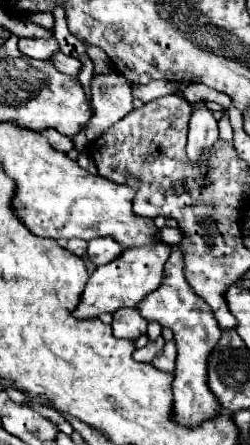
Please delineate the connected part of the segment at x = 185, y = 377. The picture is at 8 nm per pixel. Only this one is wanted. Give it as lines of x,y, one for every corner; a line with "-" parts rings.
171,245
171,249
173,249
173,253
165,265
167,275
165,275
161,287
157,291
153,291
151,295
147,295
137,309
141,311
141,315
147,321
157,321
159,325
169,327
175,335
177,367
175,367
175,381
173,381
173,395
175,395
173,415
175,415
177,423
195,427
195,425
215,417
219,411
219,403
207,387
205,367
207,367
209,351
213,351
213,347
217,345
217,341
221,337
221,329
213,317
211,307
205,301
201,301
197,295
193,295
193,289
185,281
181,249
177,245

